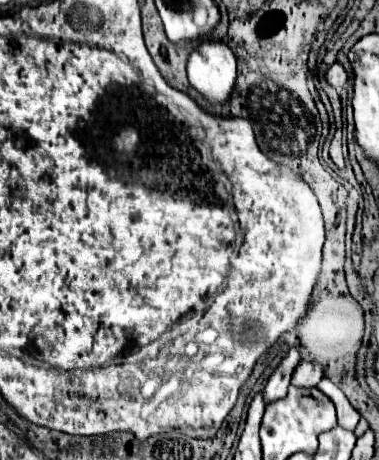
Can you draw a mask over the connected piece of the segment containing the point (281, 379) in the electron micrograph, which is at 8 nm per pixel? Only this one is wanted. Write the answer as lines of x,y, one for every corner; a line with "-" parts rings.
292,347
286,357
282,359
282,363
274,369
274,373
270,375
266,387
264,387
264,397
266,401
276,401
280,397
286,397
286,389
290,385
290,375
294,371
294,367
300,363
300,351
296,347

